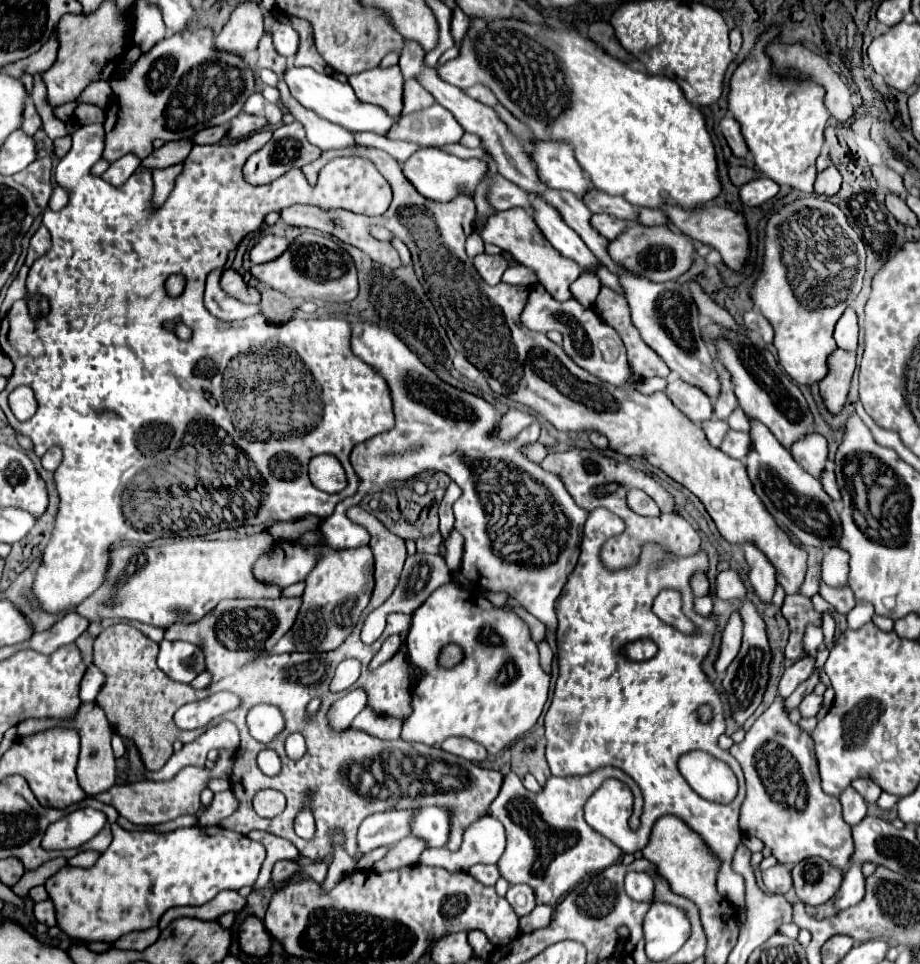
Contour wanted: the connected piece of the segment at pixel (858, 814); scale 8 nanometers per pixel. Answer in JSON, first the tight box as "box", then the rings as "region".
{"box":[839,787,867,825],"region":[[[847,787],[841,793],[839,801],[843,805],[843,819],[849,825],[857,825],[867,815],[867,803],[865,803],[865,799],[853,787]]]}

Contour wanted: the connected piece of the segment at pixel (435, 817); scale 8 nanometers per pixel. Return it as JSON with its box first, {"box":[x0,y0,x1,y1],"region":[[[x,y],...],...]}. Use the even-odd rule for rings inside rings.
{"box":[413,807,451,847],"region":[[[423,807],[413,819],[413,835],[429,843],[429,847],[443,847],[449,841],[451,815],[449,807]]]}

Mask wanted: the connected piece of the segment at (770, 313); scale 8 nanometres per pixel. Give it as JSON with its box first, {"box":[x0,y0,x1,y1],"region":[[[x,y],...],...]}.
{"box":[749,197,865,385],"region":[[[805,197],[805,199],[797,199],[795,203],[789,203],[789,205],[783,205],[765,225],[765,255],[763,255],[763,263],[761,263],[761,273],[757,277],[757,281],[753,283],[751,291],[749,291],[749,297],[753,301],[753,307],[757,307],[765,319],[773,325],[775,329],[775,339],[773,339],[773,345],[777,347],[777,357],[779,357],[779,363],[781,367],[789,373],[789,377],[795,381],[795,383],[801,383],[801,385],[813,385],[813,383],[819,383],[825,373],[827,373],[827,355],[833,353],[833,349],[837,347],[835,339],[833,339],[833,329],[835,329],[835,323],[837,319],[843,315],[843,311],[849,307],[849,303],[853,301],[853,297],[859,295],[861,291],[861,283],[863,283],[863,275],[865,275],[865,245],[861,241],[861,237],[855,233],[855,229],[849,225],[847,221],[847,215],[835,205],[831,203],[829,199],[819,199],[819,197]]]}

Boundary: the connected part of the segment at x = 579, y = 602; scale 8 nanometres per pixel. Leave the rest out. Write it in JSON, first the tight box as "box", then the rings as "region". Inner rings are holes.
{"box":[545,509,745,909],"region":[[[595,509],[589,513],[589,519],[585,523],[585,531],[583,531],[583,541],[581,541],[581,555],[577,561],[577,567],[573,569],[573,573],[569,575],[563,595],[559,597],[557,603],[557,663],[559,663],[559,679],[555,685],[555,693],[553,693],[553,701],[551,707],[545,715],[545,739],[547,739],[547,763],[551,767],[551,773],[555,777],[573,777],[573,775],[587,775],[603,765],[613,765],[623,769],[625,773],[629,773],[637,785],[641,785],[643,791],[643,815],[641,815],[641,825],[639,829],[631,830],[629,827],[619,829],[615,827],[615,831],[609,833],[600,833],[604,837],[611,839],[623,853],[634,854],[641,851],[647,841],[649,841],[649,833],[653,823],[663,817],[663,815],[675,815],[679,817],[691,831],[697,831],[697,835],[701,835],[701,839],[705,841],[705,845],[709,845],[709,851],[719,859],[719,875],[717,875],[717,891],[731,901],[735,907],[743,909],[745,901],[745,885],[741,881],[741,875],[733,873],[731,869],[731,857],[733,857],[733,849],[741,843],[741,829],[739,829],[739,813],[741,813],[741,803],[745,799],[745,779],[743,779],[743,771],[739,767],[739,763],[735,761],[735,757],[729,751],[723,751],[717,743],[719,735],[725,733],[725,709],[723,709],[723,701],[721,695],[717,691],[717,687],[711,683],[711,679],[707,677],[707,673],[701,667],[701,661],[707,657],[711,645],[713,645],[713,637],[715,637],[715,629],[719,625],[717,615],[709,615],[709,617],[701,617],[695,613],[693,609],[693,591],[691,591],[691,577],[701,571],[707,573],[709,569],[709,557],[705,551],[699,551],[691,557],[681,557],[675,561],[665,561],[663,549],[660,545],[648,543],[643,546],[641,556],[644,558],[655,558],[655,565],[651,559],[643,559],[641,563],[637,563],[633,569],[623,569],[623,571],[609,571],[603,567],[603,563],[599,561],[599,547],[613,535],[619,535],[625,531],[625,523],[621,517],[617,517],[615,513],[609,513],[607,509]],[[661,589],[679,589],[683,595],[683,613],[701,629],[701,635],[681,635],[681,631],[677,631],[675,627],[667,625],[665,621],[661,621],[655,613],[653,613],[653,601],[655,595]],[[635,639],[653,639],[655,643],[659,643],[659,653],[643,663],[633,663],[625,657],[621,657],[621,647],[629,641]],[[709,703],[713,705],[713,721],[711,723],[701,723],[697,719],[697,709],[699,705]],[[693,749],[703,749],[711,755],[715,755],[717,759],[725,761],[727,765],[731,765],[731,769],[735,771],[737,779],[739,779],[739,795],[737,799],[733,799],[729,805],[721,805],[721,803],[713,803],[707,799],[701,799],[691,787],[689,783],[683,779],[683,775],[677,769],[677,761],[681,755],[693,751]]]}

